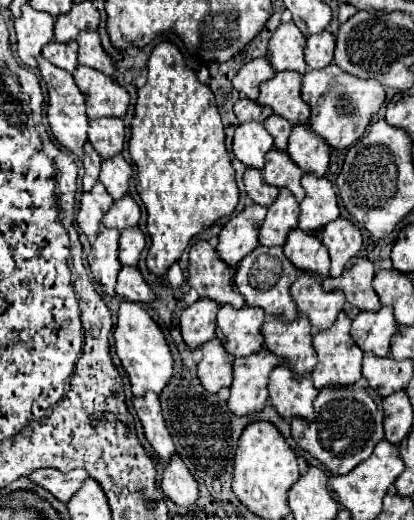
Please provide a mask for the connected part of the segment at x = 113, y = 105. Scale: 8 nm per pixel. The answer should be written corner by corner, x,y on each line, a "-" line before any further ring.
77,66
73,74
79,90
85,94
87,116
99,118
125,118
129,108
129,94
113,78
85,66

